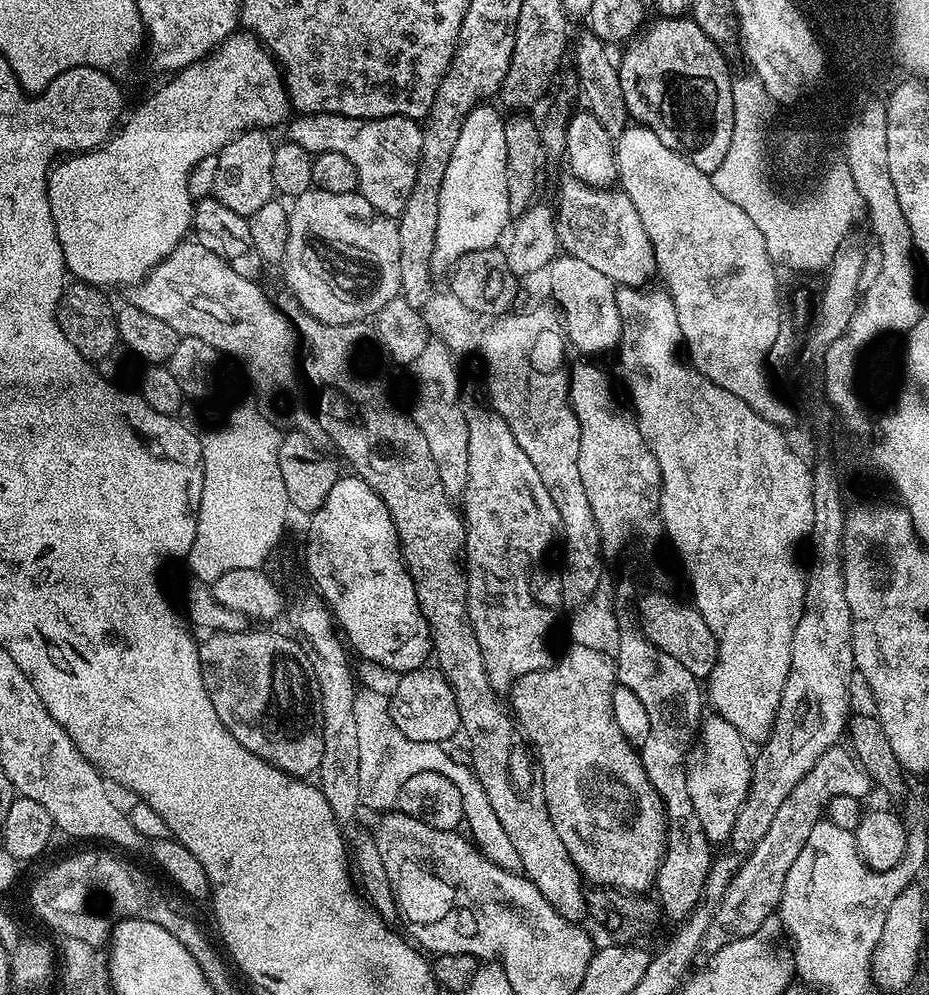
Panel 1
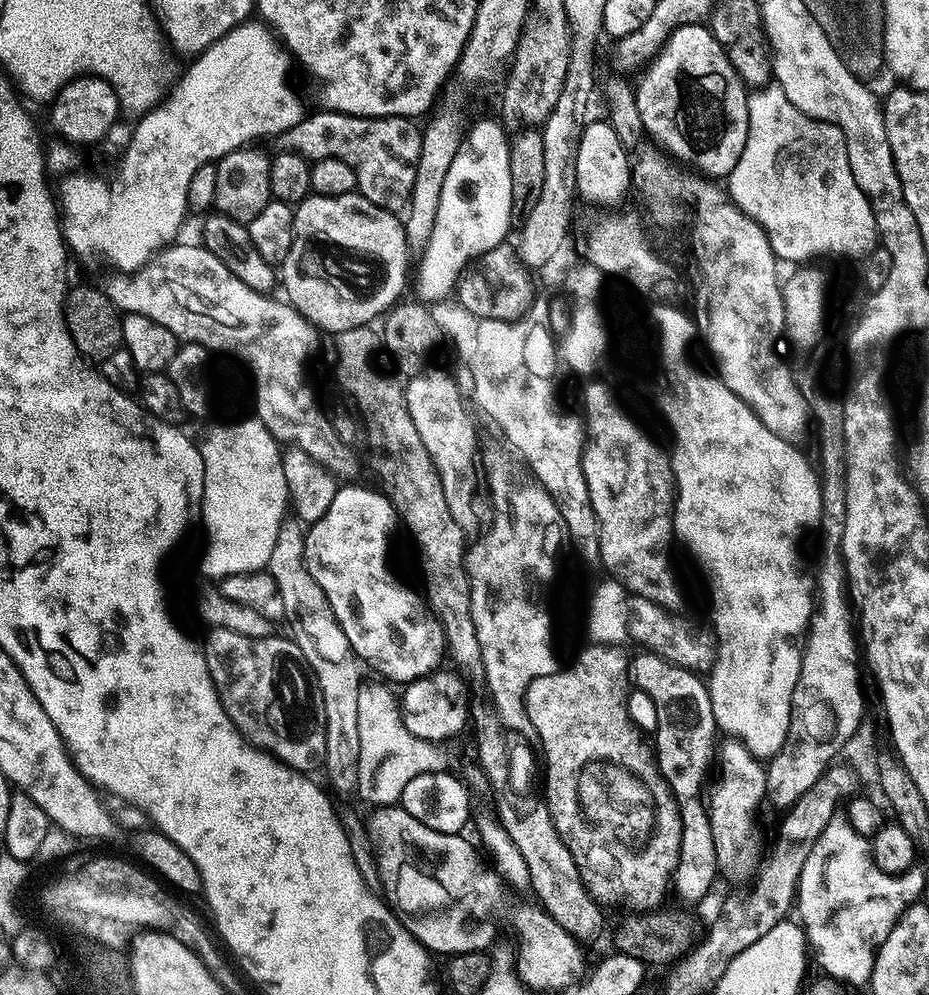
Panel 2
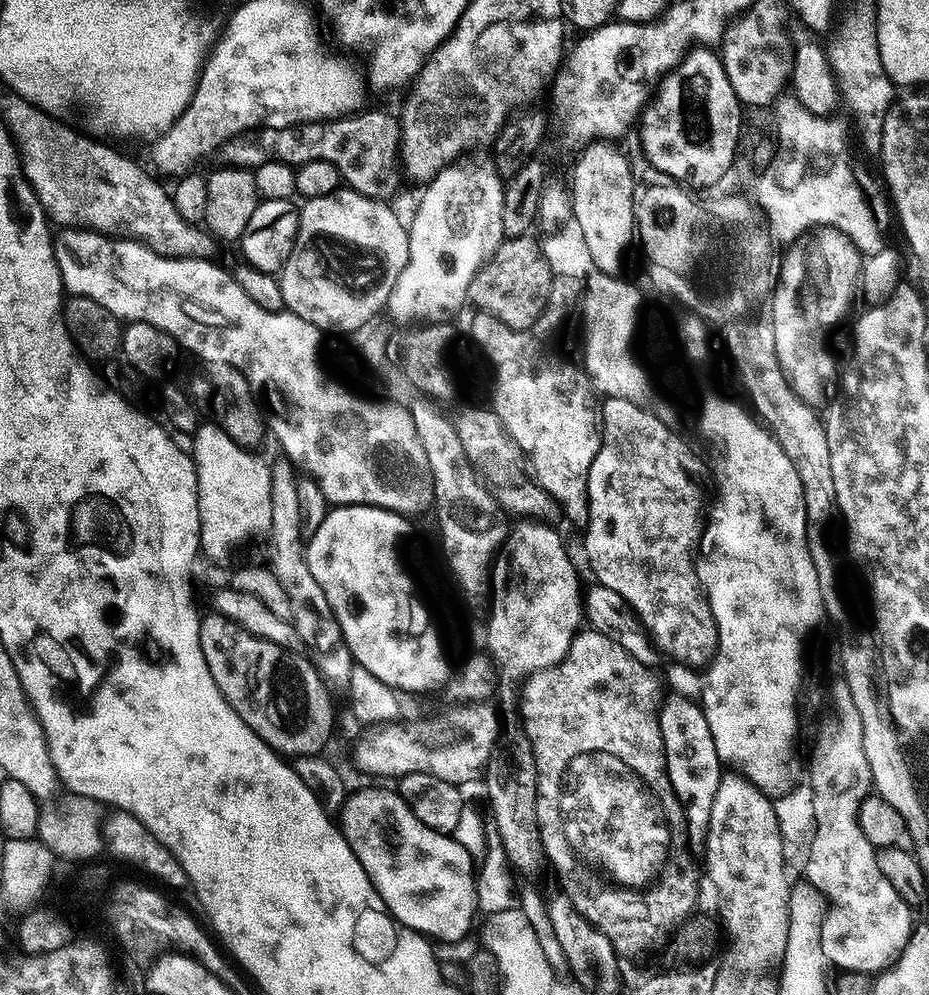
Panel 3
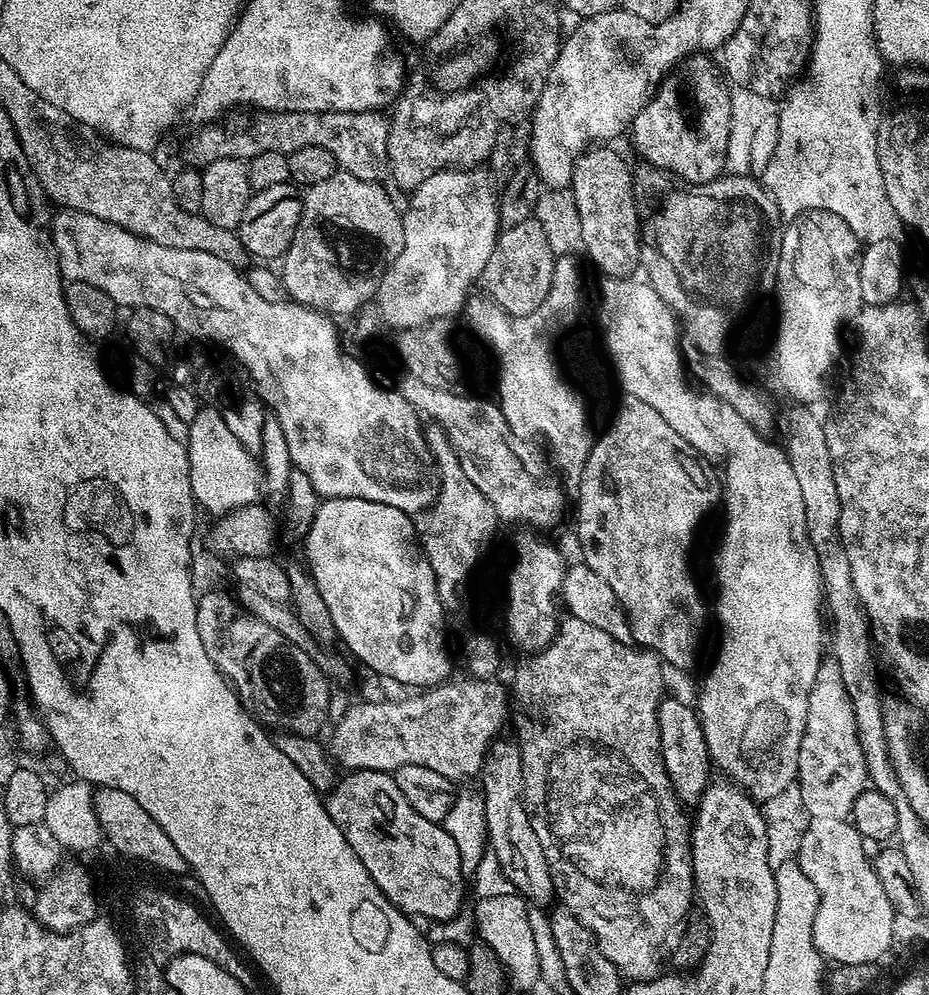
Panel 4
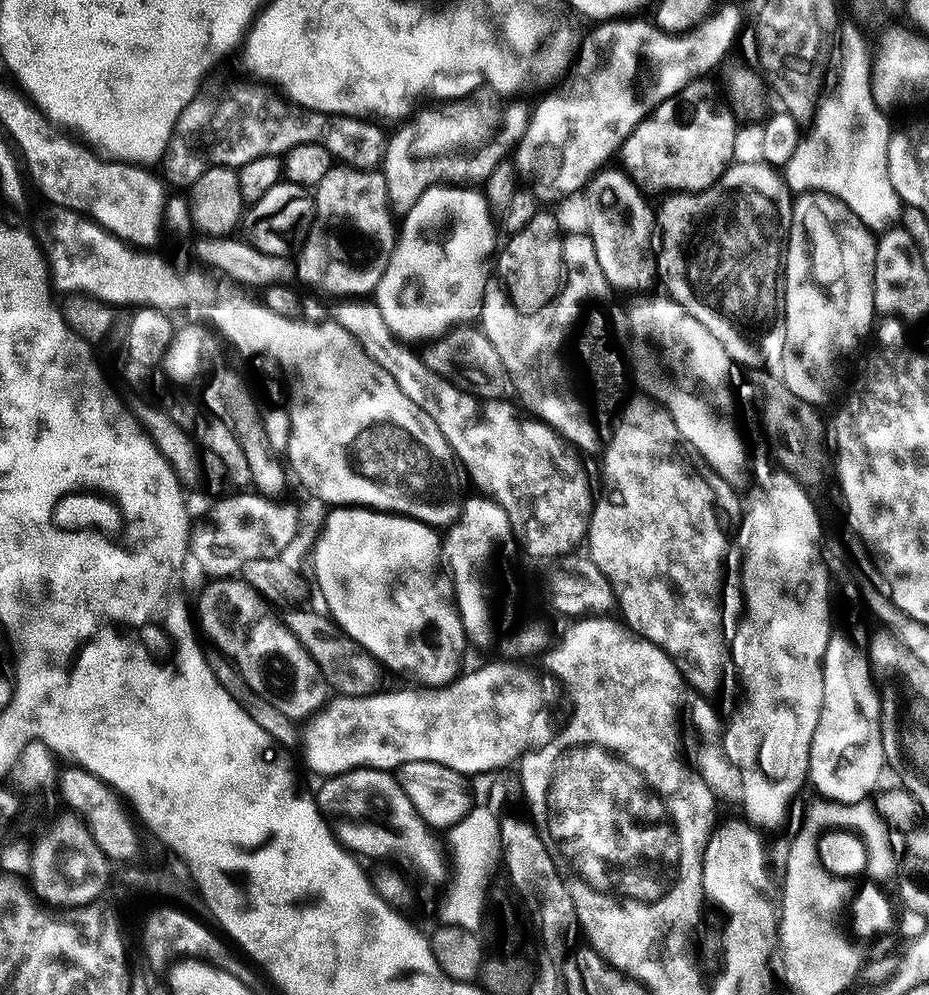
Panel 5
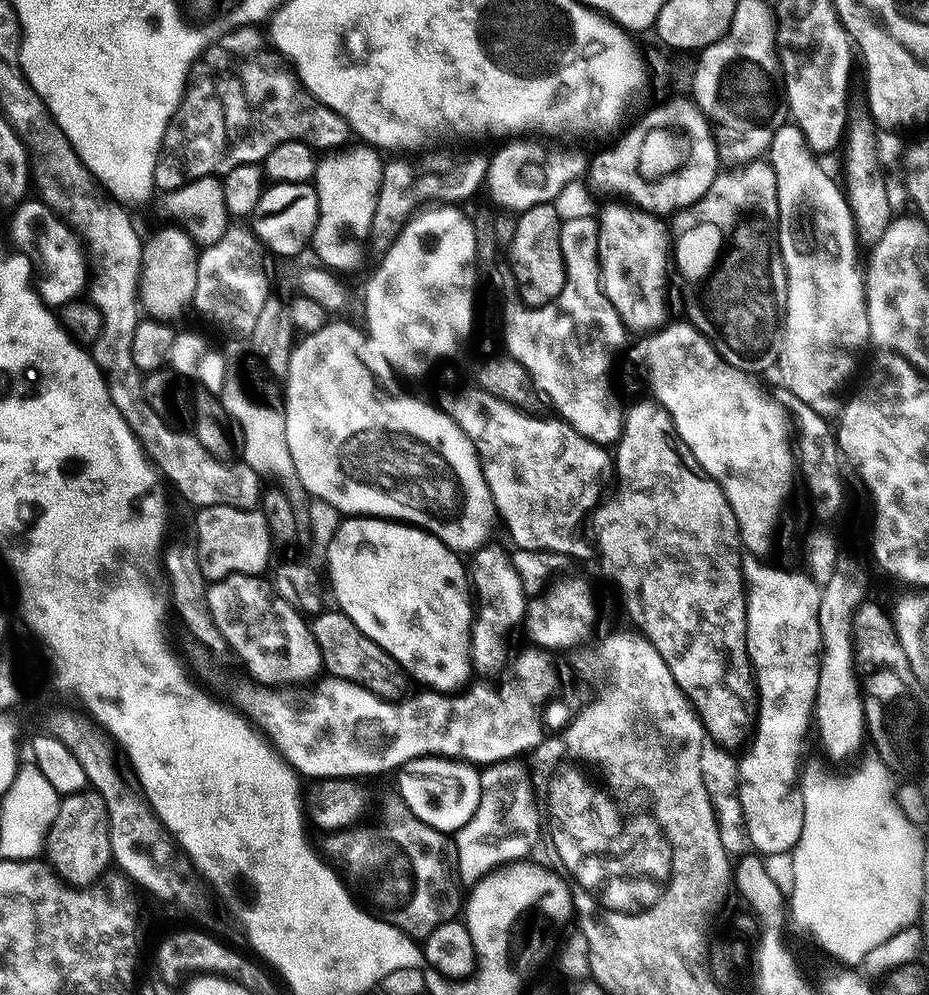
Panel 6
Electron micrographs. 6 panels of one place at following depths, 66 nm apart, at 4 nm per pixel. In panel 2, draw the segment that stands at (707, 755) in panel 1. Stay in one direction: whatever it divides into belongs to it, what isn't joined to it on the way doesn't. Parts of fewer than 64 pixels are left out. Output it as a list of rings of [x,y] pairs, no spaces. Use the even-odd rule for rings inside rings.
[[[731,738],[721,741],[716,758],[717,781],[712,790],[709,789],[710,798],[707,797],[706,800],[716,866],[723,875],[730,874],[731,878],[738,882],[749,883],[759,871],[764,856],[762,834],[755,816],[767,795],[767,769],[757,757],[752,757],[743,743]]]

